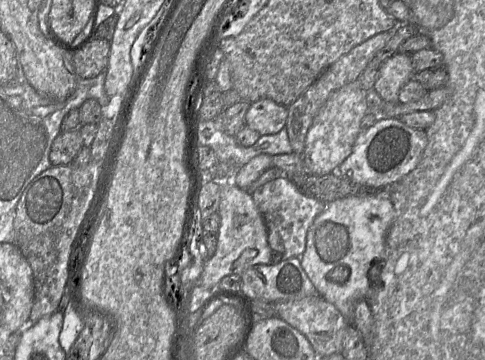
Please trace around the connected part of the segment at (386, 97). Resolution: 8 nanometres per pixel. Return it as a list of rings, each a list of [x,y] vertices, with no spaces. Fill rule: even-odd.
[[[393,55],[381,65],[374,89],[385,103],[399,102],[401,88],[413,79],[415,73],[410,55]]]

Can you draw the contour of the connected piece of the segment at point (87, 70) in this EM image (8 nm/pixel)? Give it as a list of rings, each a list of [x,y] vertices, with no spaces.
[[[96,38],[73,54],[73,65],[78,78],[89,79],[105,71],[108,65],[110,42]]]

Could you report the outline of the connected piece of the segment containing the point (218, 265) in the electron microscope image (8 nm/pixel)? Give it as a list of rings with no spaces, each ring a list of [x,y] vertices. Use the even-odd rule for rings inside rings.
[[[223,181],[217,213],[221,219],[217,233],[217,249],[215,254],[204,263],[202,276],[196,285],[215,289],[228,275],[241,275],[252,266],[271,264],[273,252],[268,243],[267,226],[251,192],[237,187],[231,181]]]

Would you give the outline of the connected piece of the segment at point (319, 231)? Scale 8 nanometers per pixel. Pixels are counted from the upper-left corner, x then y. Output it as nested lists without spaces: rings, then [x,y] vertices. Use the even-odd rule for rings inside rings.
[[[372,190],[326,203],[324,211],[308,230],[301,265],[319,295],[332,303],[347,320],[352,318],[357,302],[366,300],[370,290],[369,270],[384,255],[386,235],[394,218],[395,209],[388,193]],[[338,267],[348,270],[343,282],[328,279],[328,274]]]

